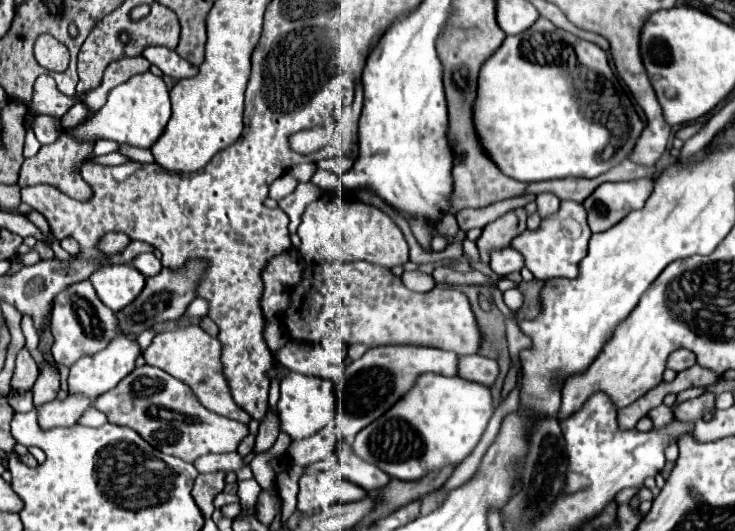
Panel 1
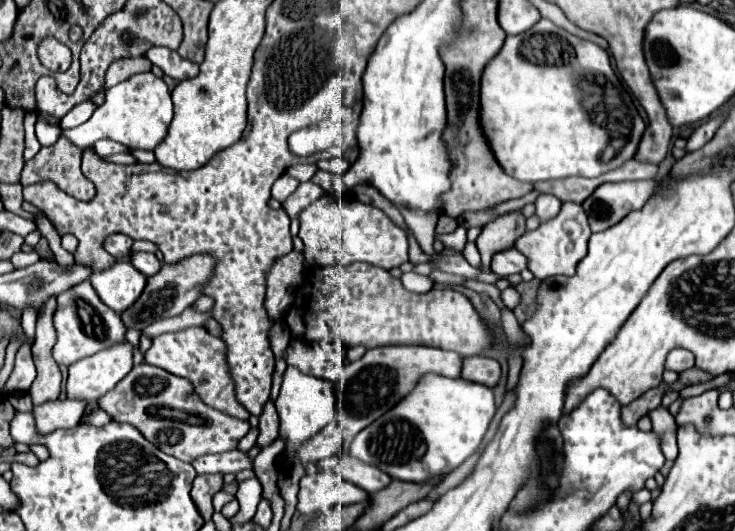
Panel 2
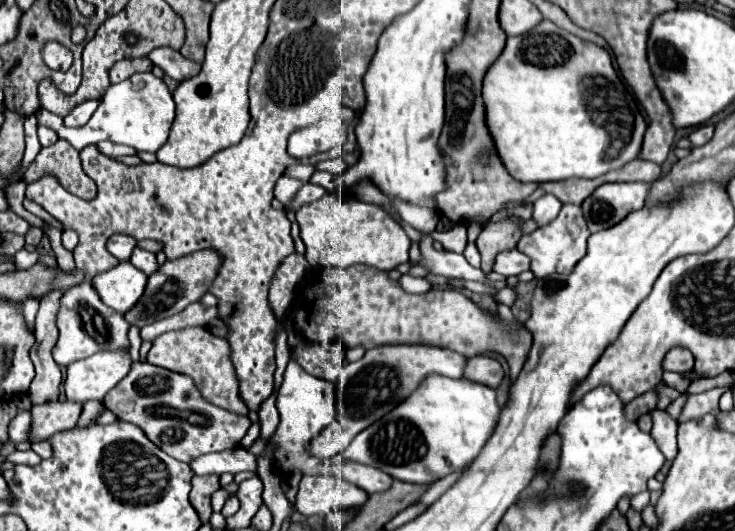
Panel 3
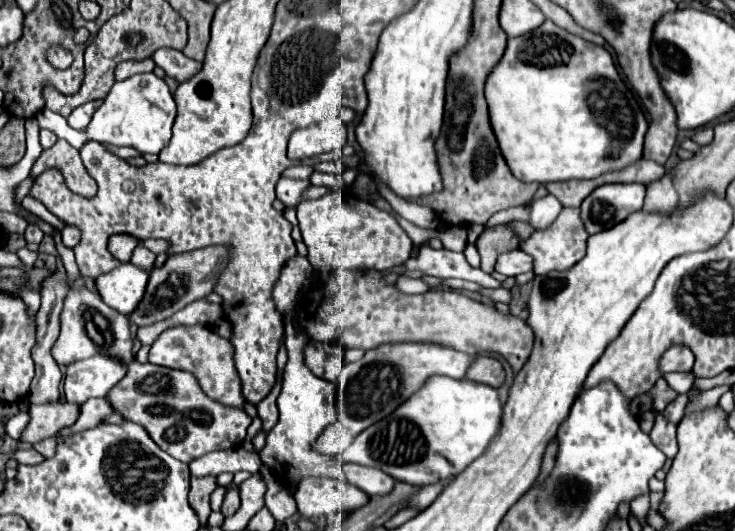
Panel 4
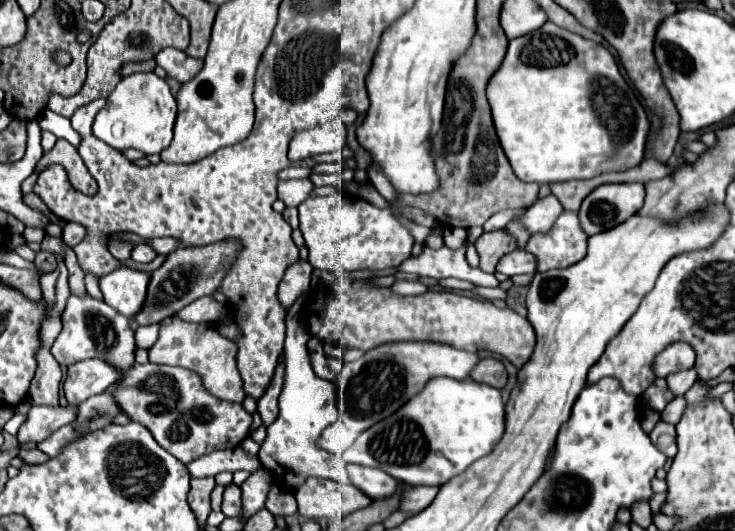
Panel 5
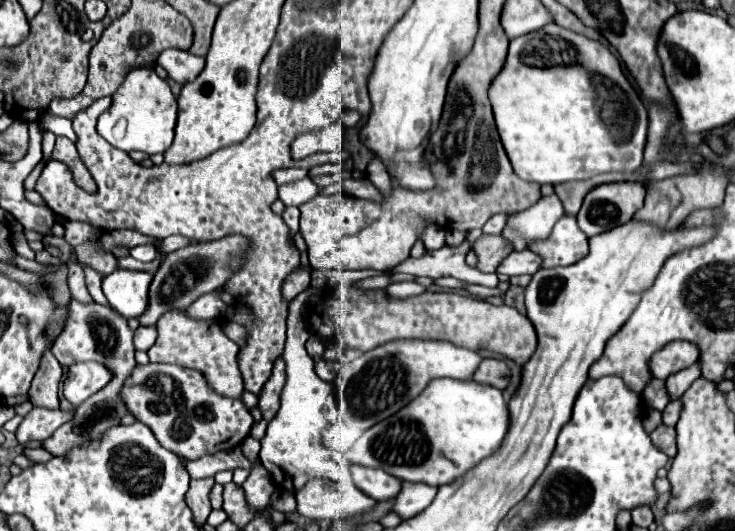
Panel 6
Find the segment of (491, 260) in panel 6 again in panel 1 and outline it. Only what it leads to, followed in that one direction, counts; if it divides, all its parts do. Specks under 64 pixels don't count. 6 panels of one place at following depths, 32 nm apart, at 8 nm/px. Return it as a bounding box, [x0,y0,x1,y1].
[476,208,526,264]

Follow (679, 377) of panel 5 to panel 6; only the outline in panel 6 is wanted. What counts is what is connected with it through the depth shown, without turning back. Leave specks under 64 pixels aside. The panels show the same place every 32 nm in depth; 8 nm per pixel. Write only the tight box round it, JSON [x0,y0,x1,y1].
[666,362,700,400]

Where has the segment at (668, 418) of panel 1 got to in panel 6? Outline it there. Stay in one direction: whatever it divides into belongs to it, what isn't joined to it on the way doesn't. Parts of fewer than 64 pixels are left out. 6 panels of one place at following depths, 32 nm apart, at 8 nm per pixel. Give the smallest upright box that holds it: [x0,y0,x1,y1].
[652,426,676,458]

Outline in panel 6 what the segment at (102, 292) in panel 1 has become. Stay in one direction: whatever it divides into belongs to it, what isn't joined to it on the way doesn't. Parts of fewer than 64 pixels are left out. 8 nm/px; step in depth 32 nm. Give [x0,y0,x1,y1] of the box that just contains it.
[102,270,152,318]

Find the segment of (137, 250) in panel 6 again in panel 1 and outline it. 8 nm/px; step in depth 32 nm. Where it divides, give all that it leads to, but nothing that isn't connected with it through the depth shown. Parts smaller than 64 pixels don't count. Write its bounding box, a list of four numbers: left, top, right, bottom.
[132,254,162,276]

